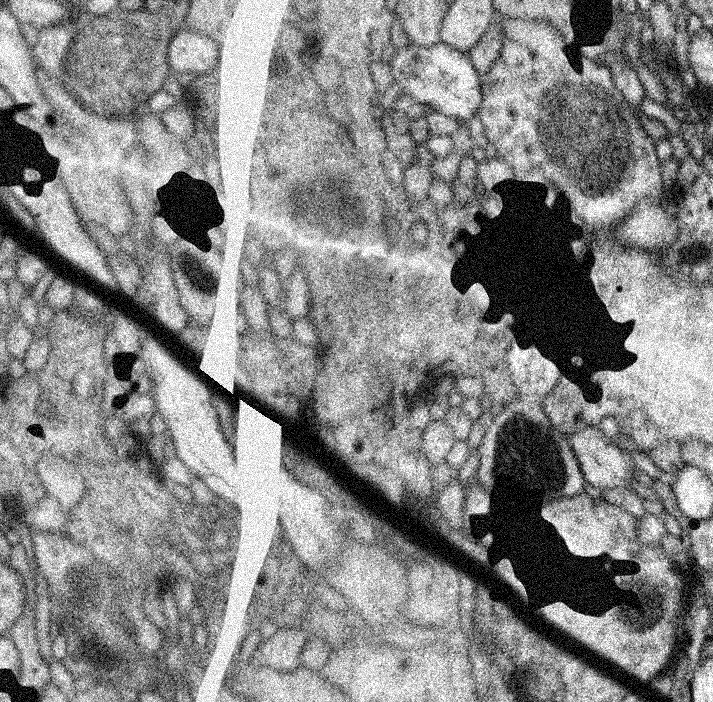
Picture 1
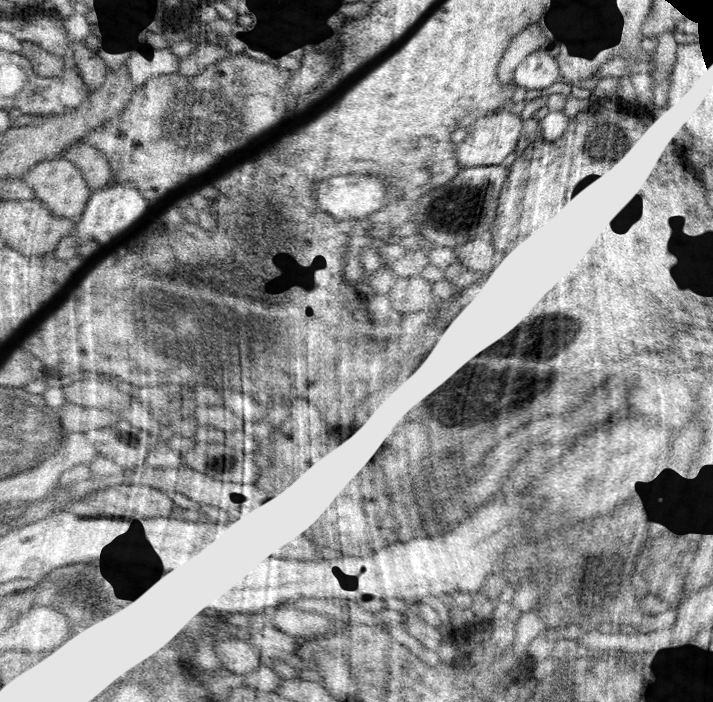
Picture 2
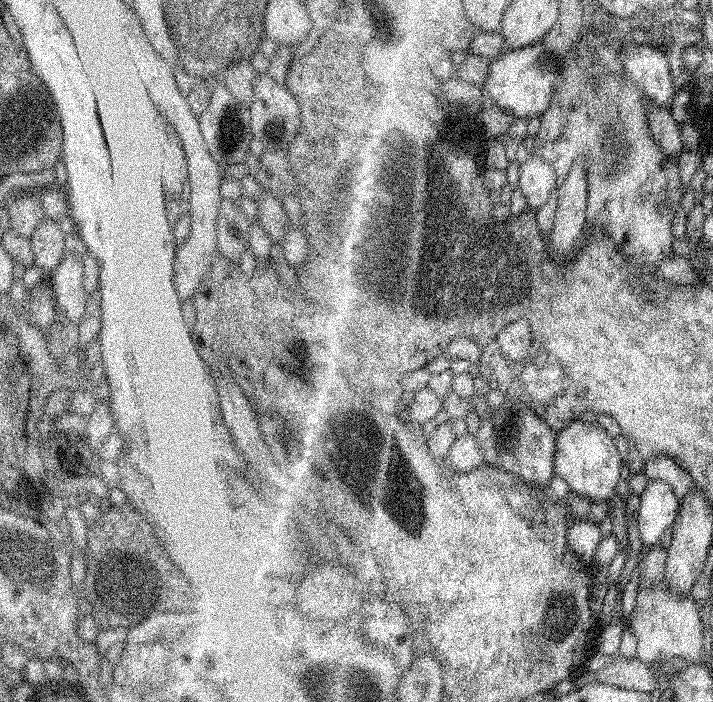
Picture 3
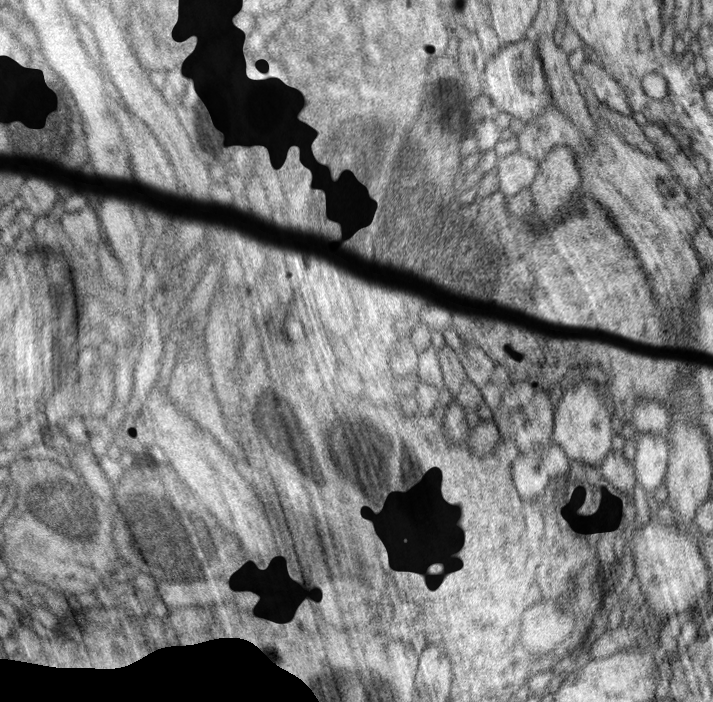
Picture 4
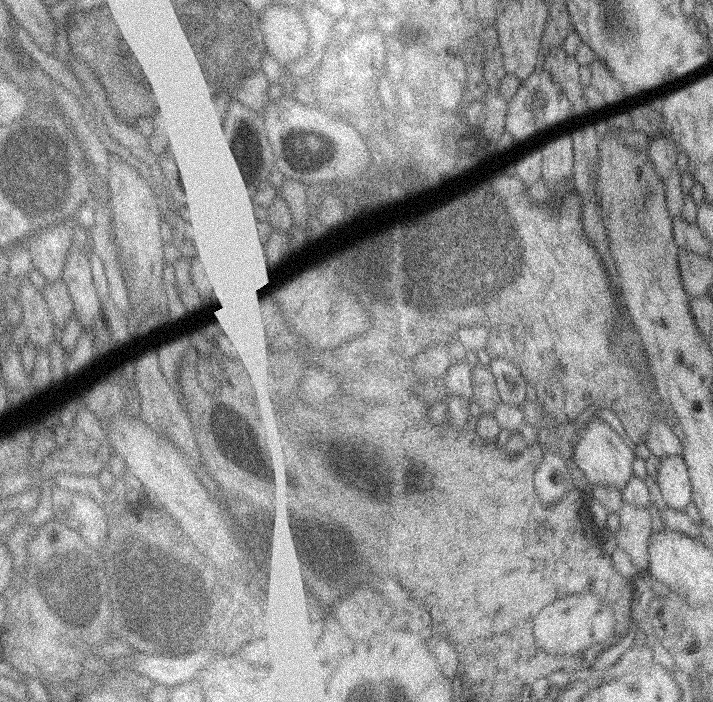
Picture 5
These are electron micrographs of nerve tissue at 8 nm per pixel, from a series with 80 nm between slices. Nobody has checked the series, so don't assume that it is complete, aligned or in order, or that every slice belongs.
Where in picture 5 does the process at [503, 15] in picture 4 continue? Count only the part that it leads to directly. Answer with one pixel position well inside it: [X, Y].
[520, 28]

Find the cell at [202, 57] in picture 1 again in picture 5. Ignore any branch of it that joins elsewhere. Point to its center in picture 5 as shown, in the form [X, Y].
[283, 33]

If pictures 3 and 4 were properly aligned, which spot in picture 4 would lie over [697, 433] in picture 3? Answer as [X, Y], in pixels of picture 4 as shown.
[691, 377]

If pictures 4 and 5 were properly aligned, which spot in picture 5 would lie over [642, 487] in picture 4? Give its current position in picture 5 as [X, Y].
[671, 506]

